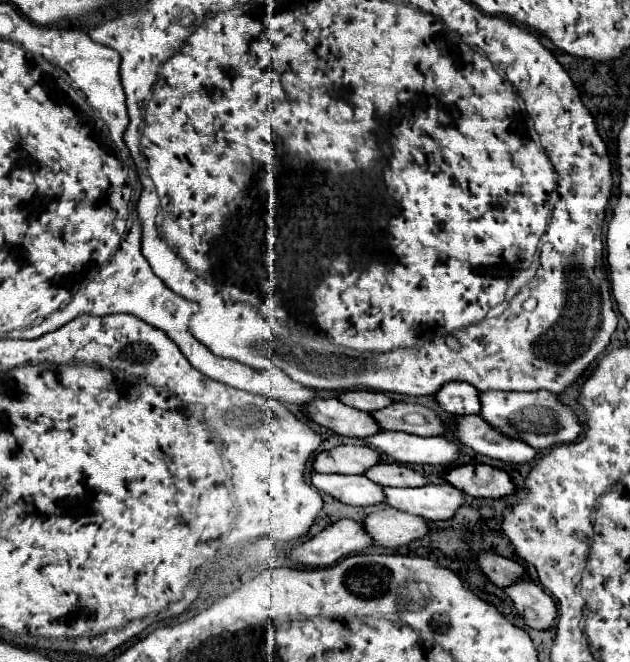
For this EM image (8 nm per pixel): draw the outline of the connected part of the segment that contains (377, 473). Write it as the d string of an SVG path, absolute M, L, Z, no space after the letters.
M397 462L395 464L377 464L369 472L365 472L365 476L369 476L369 480L377 480L377 484L381 484L381 486L419 488L423 484L429 484L429 480L423 472L417 472L411 466L397 464Z

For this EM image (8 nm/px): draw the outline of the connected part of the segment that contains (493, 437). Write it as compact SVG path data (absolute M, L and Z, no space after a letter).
M459 416L457 418L457 442L473 448L479 454L497 460L519 460L517 464L529 464L537 460L539 450L529 444L521 444L519 438L511 438L493 428L481 416Z

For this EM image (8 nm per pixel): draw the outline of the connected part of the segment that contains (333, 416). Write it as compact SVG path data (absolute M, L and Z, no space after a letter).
M339 398L313 400L313 404L307 406L307 416L313 422L331 428L337 434L351 436L351 438L367 438L383 430L371 414L351 408L347 404L341 404Z

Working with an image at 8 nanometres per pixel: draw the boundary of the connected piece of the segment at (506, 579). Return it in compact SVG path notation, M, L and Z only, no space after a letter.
M481 552L479 558L477 558L481 570L485 572L485 576L497 584L499 588L507 588L511 584L515 584L517 580L529 580L529 574L527 570L515 562L515 560L509 560L505 556L499 556L495 552Z

